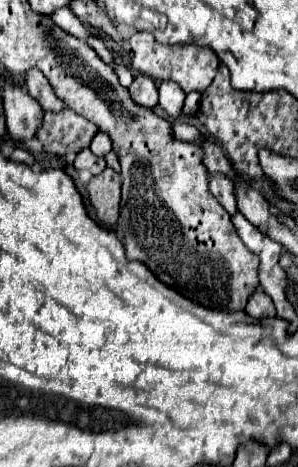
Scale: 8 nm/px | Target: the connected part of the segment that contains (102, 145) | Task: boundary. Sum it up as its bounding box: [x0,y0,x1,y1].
[89,132,111,156]

